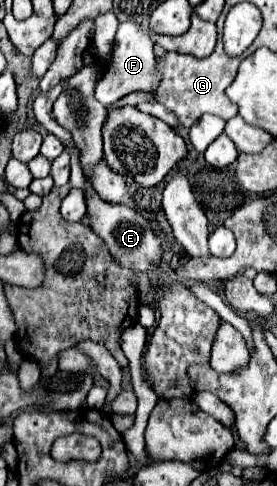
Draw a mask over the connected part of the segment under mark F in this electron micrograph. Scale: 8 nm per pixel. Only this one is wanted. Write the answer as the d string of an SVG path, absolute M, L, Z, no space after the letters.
M119 23L117 35L115 35L115 45L113 45L113 71L107 71L103 75L103 79L97 83L95 97L107 107L109 103L113 103L133 91L151 91L153 83L157 83L157 81L159 81L159 77L155 71L155 55L153 55L151 37L133 23Z

